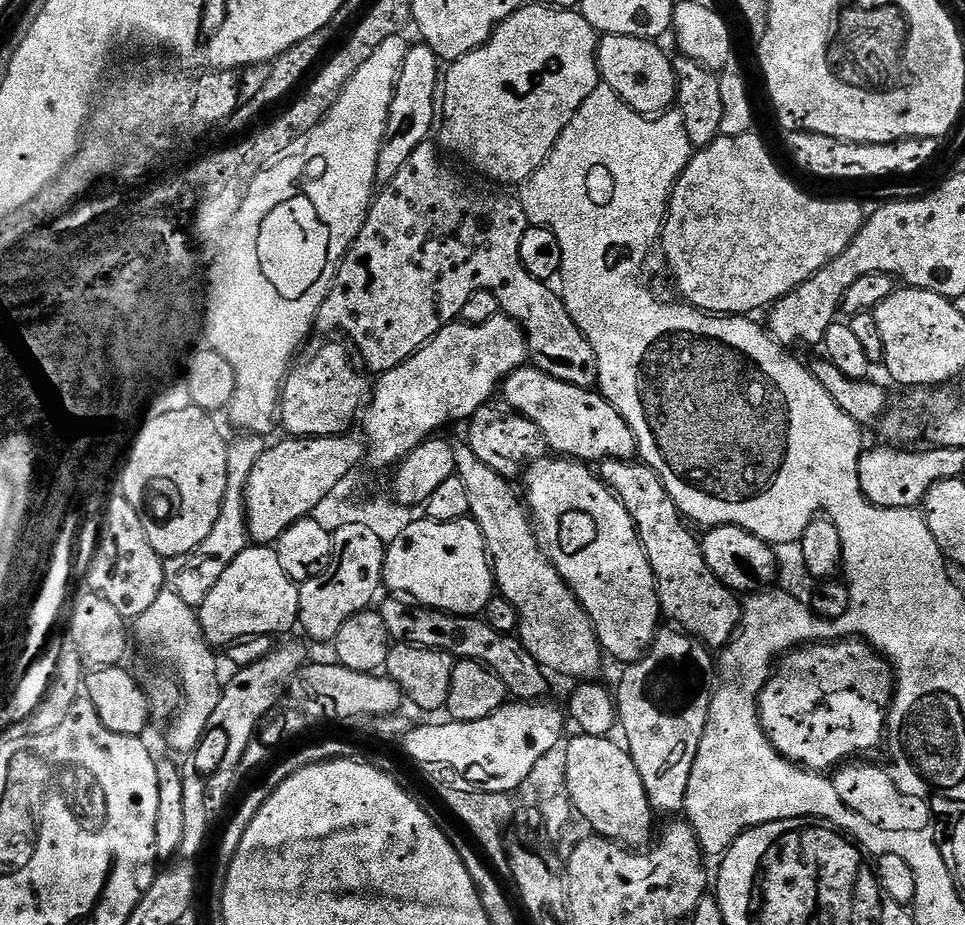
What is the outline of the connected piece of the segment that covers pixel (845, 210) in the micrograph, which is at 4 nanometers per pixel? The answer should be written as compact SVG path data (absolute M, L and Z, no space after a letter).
M755 131L747 132L741 136L720 136L714 143L705 148L699 149L693 155L692 161L686 166L686 170L678 178L678 182L672 191L672 197L668 199L668 214L664 217L664 230L662 233L662 248L664 244L664 256L668 259L668 268L672 271L672 276L676 279L676 288L681 292L683 299L691 304L693 308L700 309L701 312L709 314L719 314L721 316L748 316L756 314L759 308L767 309L769 306L782 299L790 290L802 286L822 266L826 266L850 242L860 233L860 228L864 225L866 212L863 212L852 200L815 200L812 196L807 196L796 184L791 184L784 177L784 172L772 161L772 156L768 153L768 148L764 145L764 140L756 136Z

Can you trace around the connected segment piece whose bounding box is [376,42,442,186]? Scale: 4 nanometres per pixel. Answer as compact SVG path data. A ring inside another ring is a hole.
M416 42L409 47L402 62L402 70L396 79L396 89L392 92L390 114L384 131L384 141L376 163L376 184L383 186L391 182L394 174L406 166L410 154L418 150L433 135L434 125L438 120L438 93L442 88L442 61L423 42ZM436 120L436 121L435 121ZM432 123L433 128L432 128Z

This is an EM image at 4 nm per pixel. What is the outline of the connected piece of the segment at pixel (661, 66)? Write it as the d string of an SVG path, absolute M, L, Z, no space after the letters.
M622 34L601 35L596 46L596 61L603 84L610 86L626 106L653 118L676 104L676 66L655 40L630 38Z

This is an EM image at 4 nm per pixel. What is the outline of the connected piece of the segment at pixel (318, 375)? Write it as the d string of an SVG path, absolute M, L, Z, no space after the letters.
M324 344L309 358L308 364L297 363L289 371L280 393L278 417L289 437L342 436L351 429L348 427L352 419L361 415L370 396L370 380L368 384L369 377L352 365L353 353L345 348L340 344Z

